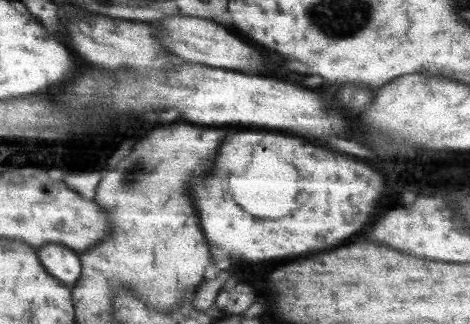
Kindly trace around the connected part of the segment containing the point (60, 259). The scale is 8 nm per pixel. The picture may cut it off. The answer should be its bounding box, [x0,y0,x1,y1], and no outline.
[37,244,82,288]

